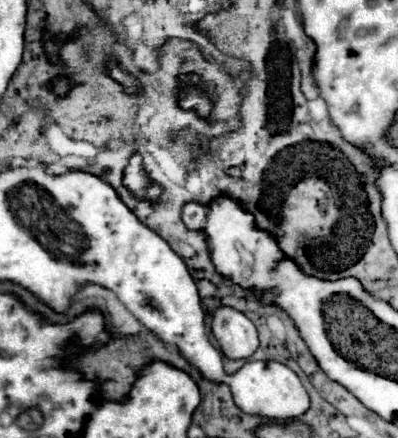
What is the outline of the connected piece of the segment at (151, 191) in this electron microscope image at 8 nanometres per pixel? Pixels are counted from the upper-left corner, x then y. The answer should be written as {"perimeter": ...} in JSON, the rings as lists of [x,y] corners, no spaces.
{"perimeter":[[[138,151],[130,155],[126,165],[126,189],[138,201],[148,201],[148,203],[160,203],[160,197],[164,191],[162,185],[158,185],[146,175],[142,165],[142,155]]]}

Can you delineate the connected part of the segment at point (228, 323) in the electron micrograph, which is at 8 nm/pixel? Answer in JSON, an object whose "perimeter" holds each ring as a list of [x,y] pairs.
{"perimeter":[[[220,307],[214,313],[212,333],[228,359],[248,359],[258,349],[258,331],[240,311]]]}

